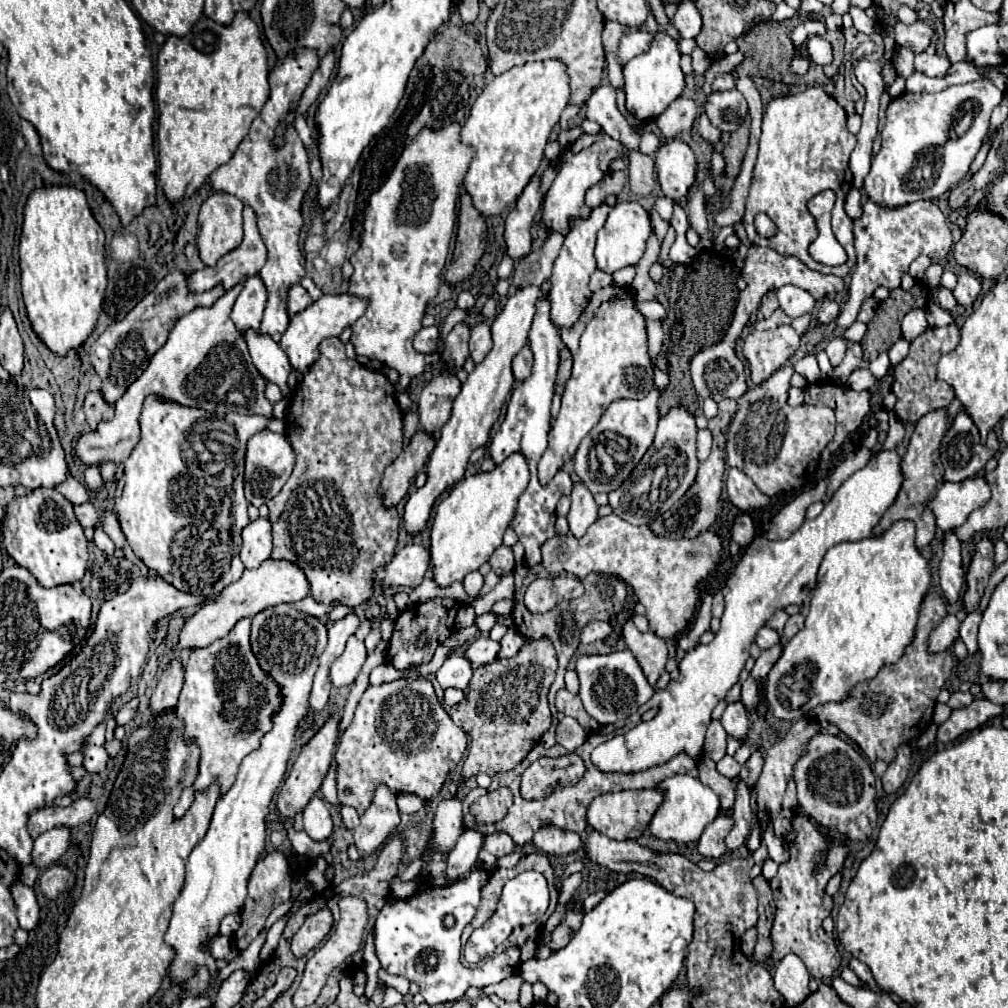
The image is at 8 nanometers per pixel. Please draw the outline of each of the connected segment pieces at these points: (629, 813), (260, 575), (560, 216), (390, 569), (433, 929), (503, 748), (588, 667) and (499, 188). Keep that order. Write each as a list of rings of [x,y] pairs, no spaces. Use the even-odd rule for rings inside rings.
[[[653,787],[653,789],[633,789],[633,791],[617,791],[617,793],[603,793],[595,797],[587,809],[587,821],[589,825],[617,841],[623,839],[639,839],[643,831],[647,829],[651,817],[659,809],[663,801],[663,789]]]
[[[269,557],[257,569],[245,569],[241,579],[235,581],[233,585],[227,585],[217,595],[215,601],[199,607],[199,611],[185,623],[177,641],[177,649],[185,649],[185,647],[197,649],[197,647],[211,645],[215,639],[225,637],[241,617],[255,617],[261,609],[267,609],[279,603],[295,603],[307,595],[309,595],[309,579],[303,573],[303,569],[287,559]]]
[[[599,131],[597,135],[587,135],[583,133],[569,149],[563,151],[561,155],[561,165],[559,165],[559,173],[545,197],[543,203],[543,227],[551,229],[555,233],[567,233],[571,223],[569,217],[587,217],[591,213],[591,209],[583,203],[585,191],[593,185],[597,185],[607,173],[609,173],[609,165],[611,161],[623,157],[623,149],[619,149],[619,141],[617,139],[609,139],[609,135],[605,135],[603,131]]]
[[[409,543],[391,559],[389,565],[385,565],[385,569],[377,569],[373,581],[375,587],[383,591],[393,585],[415,589],[421,585],[427,569],[429,569],[429,549],[423,545]]]
[[[477,869],[471,873],[469,879],[453,883],[443,889],[423,889],[419,895],[411,897],[407,903],[387,903],[377,921],[375,921],[375,953],[381,963],[381,967],[399,977],[407,977],[409,981],[417,983],[421,987],[421,995],[429,1005],[439,1005],[445,1001],[457,1001],[461,999],[469,987],[485,987],[491,983],[499,983],[505,977],[517,973],[519,969],[519,947],[509,947],[515,951],[515,959],[507,955],[509,949],[505,949],[501,955],[495,955],[491,959],[491,965],[473,967],[467,969],[459,961],[459,947],[461,947],[461,931],[465,925],[473,919],[475,909],[481,899],[481,889],[487,883],[485,871]],[[451,913],[455,917],[455,923],[451,929],[443,925],[443,917]],[[435,951],[437,965],[429,965],[429,955]]]
[[[549,637],[527,639],[519,653],[511,659],[497,659],[479,667],[473,673],[465,699],[451,707],[451,719],[469,735],[469,753],[463,763],[468,776],[487,773],[493,777],[499,771],[517,767],[533,745],[551,725],[547,693],[555,679],[557,653]]]
[[[629,649],[611,653],[611,655],[589,655],[589,657],[583,655],[577,659],[577,673],[581,681],[579,697],[583,701],[583,707],[601,725],[627,719],[655,693],[653,687],[643,677],[643,671],[637,665],[637,659],[633,657],[633,653],[629,653]]]
[[[547,59],[547,61],[531,61],[519,67],[511,67],[509,71],[493,77],[493,81],[479,93],[477,101],[471,107],[471,113],[461,129],[461,141],[475,147],[475,157],[469,165],[469,171],[463,179],[467,193],[473,197],[473,205],[487,217],[487,215],[499,215],[507,205],[511,205],[533,173],[537,171],[543,149],[549,141],[549,135],[553,127],[559,123],[559,117],[569,101],[569,75],[565,71],[565,63],[561,59]]]

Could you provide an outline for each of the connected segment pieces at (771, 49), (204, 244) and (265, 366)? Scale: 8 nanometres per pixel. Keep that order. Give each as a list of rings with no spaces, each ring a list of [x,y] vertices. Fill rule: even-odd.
[[[769,19],[769,21],[759,21],[747,27],[747,31],[735,39],[739,51],[745,55],[737,67],[737,75],[739,77],[765,77],[765,79],[779,81],[785,85],[798,84],[802,77],[791,73],[789,69],[791,59],[795,57],[795,47],[793,47],[793,41],[789,39],[789,33],[791,33],[791,27],[795,25],[797,23],[793,19],[787,19],[787,21]]]
[[[213,193],[199,213],[197,247],[205,265],[215,265],[243,239],[243,203],[229,193]]]
[[[247,329],[243,333],[245,341],[247,341],[247,347],[249,347],[249,353],[253,357],[253,363],[257,365],[259,373],[275,383],[275,385],[281,385],[283,393],[289,395],[289,387],[285,385],[289,373],[291,373],[291,363],[289,363],[289,357],[285,355],[285,351],[277,345],[277,341],[267,335],[267,333],[261,333],[261,331],[255,331],[255,329]]]

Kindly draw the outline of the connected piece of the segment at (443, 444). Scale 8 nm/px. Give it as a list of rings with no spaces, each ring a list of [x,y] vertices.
[[[525,287],[521,291],[515,291],[507,299],[507,305],[503,307],[503,311],[493,321],[493,327],[491,327],[493,349],[489,351],[485,361],[479,363],[473,373],[469,373],[467,381],[461,385],[461,393],[453,401],[451,417],[443,425],[441,435],[437,439],[437,445],[431,451],[429,461],[427,461],[427,483],[423,487],[415,489],[415,493],[411,493],[409,499],[405,501],[403,519],[405,519],[405,529],[407,529],[409,535],[415,537],[427,527],[427,521],[431,517],[431,509],[435,505],[435,499],[445,489],[449,489],[451,485],[455,485],[457,481],[463,479],[471,453],[477,447],[487,443],[489,431],[491,431],[493,423],[497,421],[497,417],[501,413],[501,407],[503,407],[503,403],[505,403],[505,399],[507,399],[507,395],[511,393],[511,387],[513,387],[511,359],[527,343],[527,333],[531,329],[531,321],[533,321],[533,313],[535,313],[535,301],[541,299],[541,297],[543,297],[541,287]]]

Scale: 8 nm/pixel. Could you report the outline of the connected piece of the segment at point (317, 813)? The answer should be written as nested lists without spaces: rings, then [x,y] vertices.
[[[313,797],[309,805],[303,809],[303,823],[305,823],[305,833],[313,841],[325,841],[331,837],[333,823],[329,809],[321,797]]]

